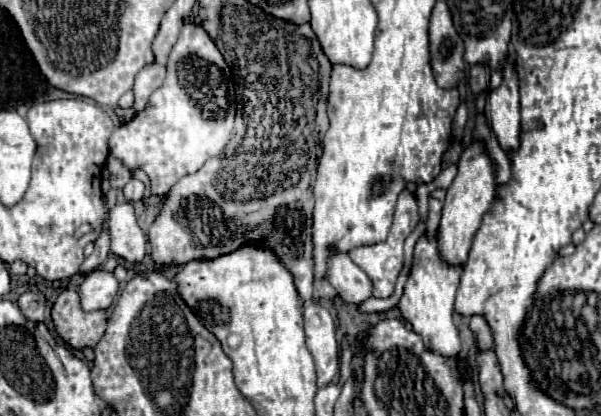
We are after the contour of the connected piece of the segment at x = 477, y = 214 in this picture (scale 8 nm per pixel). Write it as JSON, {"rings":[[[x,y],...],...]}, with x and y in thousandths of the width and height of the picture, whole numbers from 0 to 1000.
{"rings":[[[784,344],[770,363],[760,401],[764,401],[764,416],[757,435],[750,440],[750,450],[744,454],[744,474],[737,488],[737,522],[734,522],[730,560],[727,560],[730,613],[747,637],[774,637],[787,570],[800,541],[807,507],[814,502],[814,488],[820,483],[824,450],[827,450],[824,421],[820,421],[820,392],[814,392],[814,377],[807,373],[807,358],[800,353],[800,344]]]}

